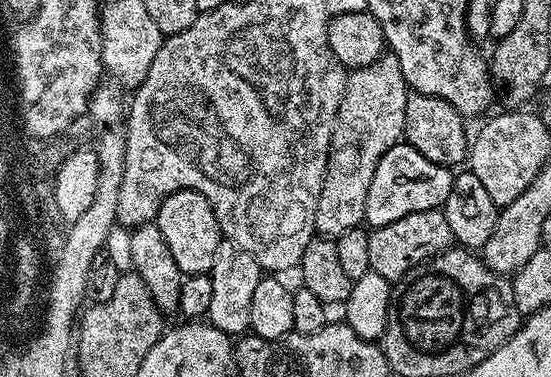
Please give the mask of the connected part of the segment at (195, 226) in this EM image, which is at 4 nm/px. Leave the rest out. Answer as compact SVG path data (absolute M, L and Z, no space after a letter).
M193 189L171 193L162 203L154 224L158 231L162 231L162 239L166 239L166 247L170 247L170 255L174 255L174 263L178 263L181 273L211 274L218 247L222 243L222 234L214 207L210 207L206 195Z

